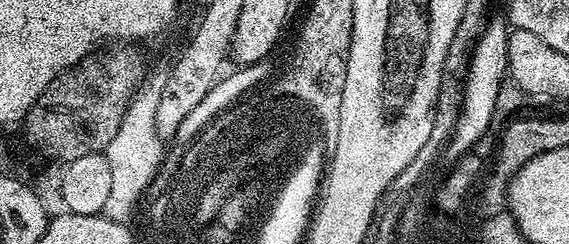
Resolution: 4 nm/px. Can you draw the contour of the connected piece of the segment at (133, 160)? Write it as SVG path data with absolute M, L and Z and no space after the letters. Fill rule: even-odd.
M158 74L151 80L152 77L136 93L128 112L124 115L122 126L118 126L118 134L114 134L106 149L110 162L110 198L106 198L103 215L119 224L128 224L131 221L140 195L142 198L147 193L148 184L155 178L166 155L165 145L156 129L158 98L164 89L164 76Z

